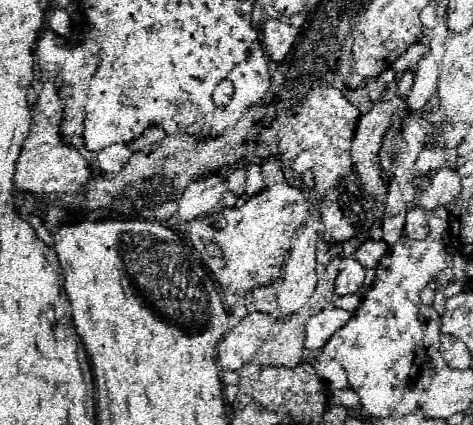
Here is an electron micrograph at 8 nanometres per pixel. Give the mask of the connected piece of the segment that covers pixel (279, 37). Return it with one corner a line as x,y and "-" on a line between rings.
269,18
263,26
262,45
268,57
275,62
281,62
293,47
295,28
283,24
275,18

